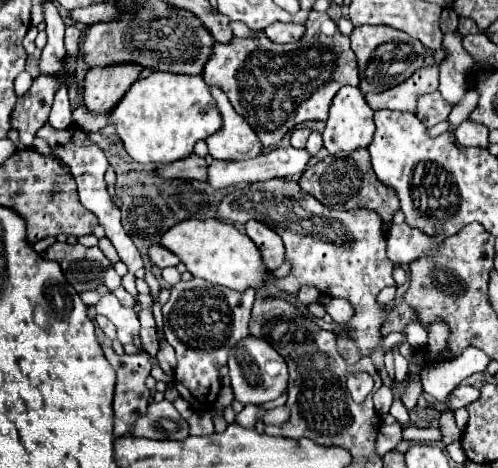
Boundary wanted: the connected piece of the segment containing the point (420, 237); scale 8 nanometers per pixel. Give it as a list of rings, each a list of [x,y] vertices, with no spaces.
[[[405,223],[391,225],[387,231],[387,257],[395,265],[409,265],[423,251],[435,249],[439,245],[441,243],[433,241],[431,237],[423,235],[421,231],[415,231],[413,227],[407,227]]]

